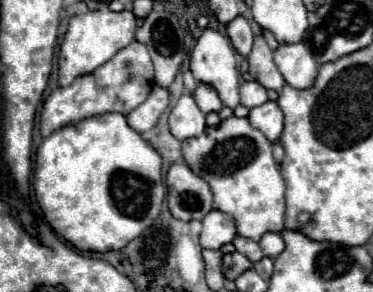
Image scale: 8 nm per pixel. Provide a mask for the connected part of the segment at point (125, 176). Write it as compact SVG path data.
M100 114L66 126L38 146L34 168L34 196L48 224L80 252L120 250L154 224L166 196L162 188L162 158L142 136L132 130L124 114Z

